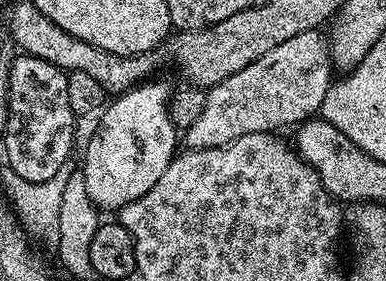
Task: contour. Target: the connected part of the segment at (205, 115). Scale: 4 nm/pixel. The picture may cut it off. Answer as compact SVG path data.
M319 31L303 32L289 38L282 46L274 46L274 50L250 62L246 70L238 70L226 82L207 89L202 112L183 133L183 143L185 140L189 149L221 148L246 134L276 134L281 131L279 128L291 129L315 117L334 83L328 41L320 35Z

